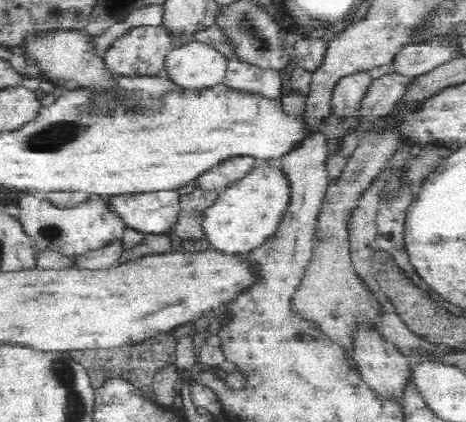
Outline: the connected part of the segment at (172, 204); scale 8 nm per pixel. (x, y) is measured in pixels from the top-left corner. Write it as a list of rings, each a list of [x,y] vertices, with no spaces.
[[[177,190],[107,197],[127,227],[148,234],[164,234],[174,228],[181,215]]]

